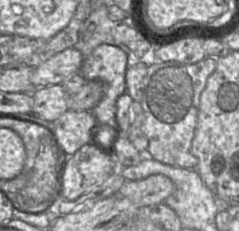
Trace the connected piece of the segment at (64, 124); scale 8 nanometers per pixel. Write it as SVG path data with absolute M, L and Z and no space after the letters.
M67 110L53 122L53 135L66 156L76 153L82 146L90 144L90 130L97 125L92 111Z

